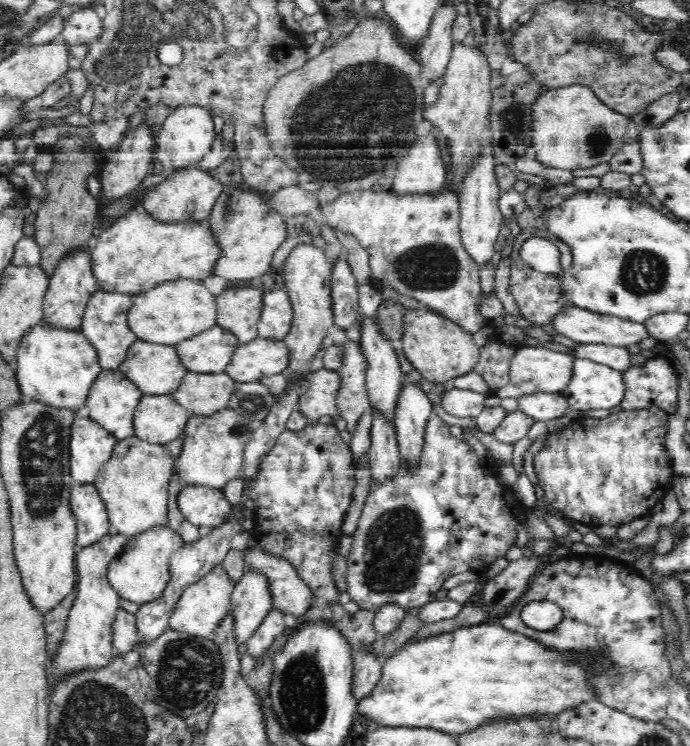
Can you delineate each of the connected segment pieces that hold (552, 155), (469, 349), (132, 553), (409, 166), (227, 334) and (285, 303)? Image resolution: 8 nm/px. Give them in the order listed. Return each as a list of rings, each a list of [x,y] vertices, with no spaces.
[[[571,85],[546,89],[532,106],[531,147],[536,151],[536,159],[545,166],[576,170],[610,163],[625,145],[634,143],[639,135],[640,130],[630,117],[610,109],[588,86]]]
[[[408,309],[403,316],[403,333],[401,334],[403,342],[402,351],[406,355],[408,362],[416,368],[418,373],[430,382],[441,383],[449,381],[454,377],[470,373],[477,366],[480,360],[480,347],[472,339],[472,333],[466,332],[455,322],[442,317],[434,311],[425,309]]]
[[[152,526],[148,530],[144,530],[142,534],[126,535],[126,544],[124,544],[123,552],[120,553],[107,569],[107,578],[109,584],[118,592],[122,599],[132,601],[137,605],[144,605],[160,598],[170,581],[170,558],[172,554],[182,547],[185,542],[176,531],[167,526]]]
[[[428,133],[425,137],[417,137],[414,145],[410,146],[406,156],[402,158],[396,168],[390,190],[399,196],[404,194],[435,193],[444,189],[444,182],[446,182],[446,168],[442,166],[436,138]]]
[[[214,325],[176,345],[182,365],[194,373],[222,373],[239,346],[236,334]]]
[[[265,289],[263,309],[257,326],[258,336],[283,340],[291,329],[292,321],[293,308],[287,290]]]

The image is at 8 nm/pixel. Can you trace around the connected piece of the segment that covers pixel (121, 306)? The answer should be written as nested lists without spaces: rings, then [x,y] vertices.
[[[96,290],[86,304],[81,331],[97,350],[101,370],[119,371],[127,358],[130,346],[139,339],[127,324],[127,314],[133,305],[133,300],[134,295]]]

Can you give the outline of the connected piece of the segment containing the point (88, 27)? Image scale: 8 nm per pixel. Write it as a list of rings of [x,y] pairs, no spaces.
[[[90,6],[81,7],[65,19],[64,28],[60,36],[64,42],[72,46],[78,44],[89,45],[97,39],[102,32],[103,22],[100,21],[96,11]]]

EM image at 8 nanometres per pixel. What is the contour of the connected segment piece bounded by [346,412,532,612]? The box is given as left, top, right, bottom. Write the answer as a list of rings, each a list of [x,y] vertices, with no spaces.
[[[433,412],[429,416],[428,422],[426,422],[422,454],[419,455],[418,462],[408,463],[402,459],[398,470],[395,471],[395,474],[391,478],[380,479],[379,482],[371,482],[370,484],[370,494],[366,498],[362,516],[358,520],[358,528],[354,532],[354,548],[352,548],[350,558],[348,558],[348,576],[346,576],[346,580],[348,580],[348,594],[352,596],[351,600],[360,607],[360,610],[364,611],[376,612],[384,604],[396,604],[407,612],[411,609],[425,606],[435,601],[436,594],[443,590],[444,582],[451,576],[460,574],[460,572],[480,570],[480,568],[484,568],[484,566],[495,562],[500,556],[505,557],[506,552],[516,542],[516,530],[518,530],[518,526],[526,522],[528,513],[531,510],[531,508],[522,505],[514,494],[510,494],[508,485],[500,484],[488,470],[484,470],[470,445],[466,441],[460,442],[460,440],[456,440],[456,437],[450,433],[450,426],[444,420],[440,419],[440,416],[436,412]]]

